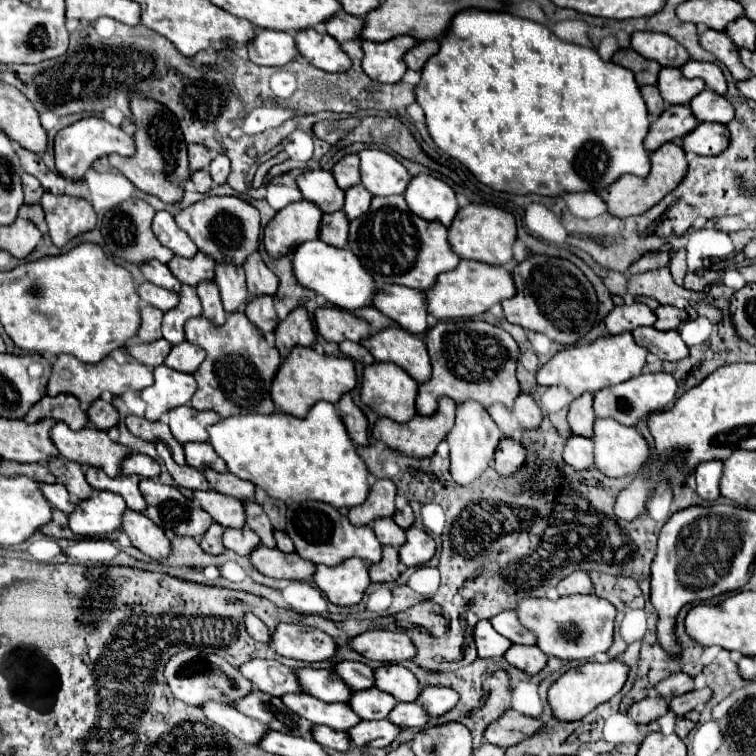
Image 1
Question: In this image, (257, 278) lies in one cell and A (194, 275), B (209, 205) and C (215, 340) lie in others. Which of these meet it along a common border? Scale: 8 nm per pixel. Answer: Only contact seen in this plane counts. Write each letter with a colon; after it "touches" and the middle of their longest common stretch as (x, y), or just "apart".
A: apart
B: touches (249, 256)
C: apart

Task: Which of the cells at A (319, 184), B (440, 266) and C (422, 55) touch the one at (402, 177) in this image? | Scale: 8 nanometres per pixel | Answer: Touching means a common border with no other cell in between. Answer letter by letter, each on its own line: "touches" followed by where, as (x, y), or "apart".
A: apart
B: touches (387, 195)
C: apart

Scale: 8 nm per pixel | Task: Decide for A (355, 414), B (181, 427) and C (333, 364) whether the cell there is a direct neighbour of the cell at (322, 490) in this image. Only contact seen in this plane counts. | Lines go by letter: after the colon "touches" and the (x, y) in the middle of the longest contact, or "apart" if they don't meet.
A: touches (343, 423)
B: touches (208, 427)
C: touches (308, 411)

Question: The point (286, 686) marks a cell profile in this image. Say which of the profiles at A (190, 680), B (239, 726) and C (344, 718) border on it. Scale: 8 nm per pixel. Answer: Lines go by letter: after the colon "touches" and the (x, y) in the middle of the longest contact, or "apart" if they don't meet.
A: touches (247, 678)
B: apart
C: touches (290, 692)

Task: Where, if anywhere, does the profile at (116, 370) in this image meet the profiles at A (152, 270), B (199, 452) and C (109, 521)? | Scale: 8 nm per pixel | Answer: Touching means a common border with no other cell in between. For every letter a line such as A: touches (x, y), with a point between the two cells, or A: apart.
A: apart
B: apart
C: apart

